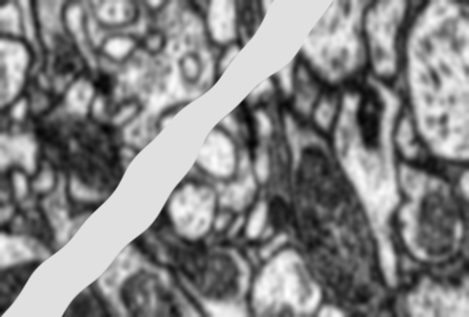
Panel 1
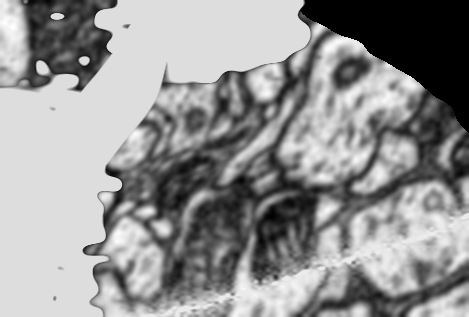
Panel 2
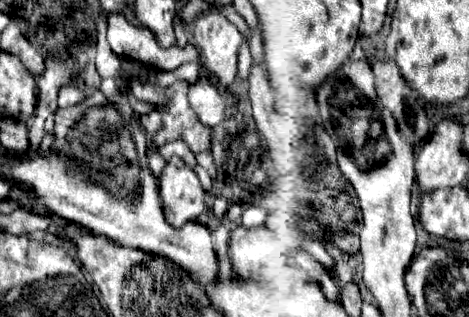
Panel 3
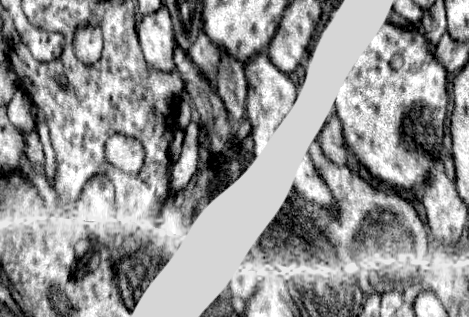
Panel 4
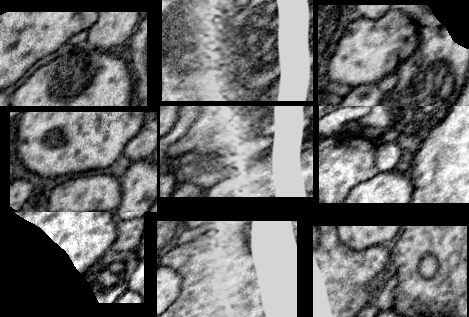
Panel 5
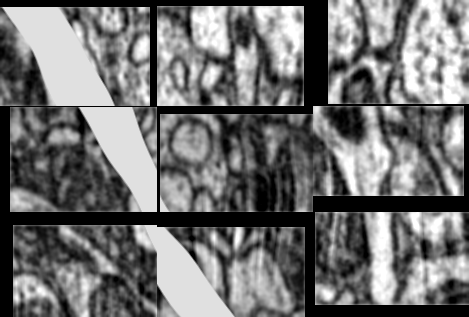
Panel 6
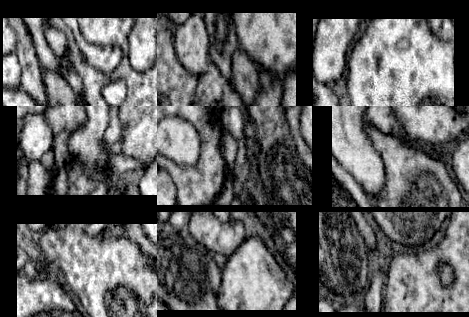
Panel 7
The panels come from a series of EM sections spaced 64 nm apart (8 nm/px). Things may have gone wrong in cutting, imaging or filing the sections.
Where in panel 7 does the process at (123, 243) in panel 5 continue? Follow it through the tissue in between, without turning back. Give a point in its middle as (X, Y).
(246, 82)

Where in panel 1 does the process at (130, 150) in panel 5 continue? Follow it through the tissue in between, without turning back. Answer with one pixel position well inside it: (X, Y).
(406, 138)

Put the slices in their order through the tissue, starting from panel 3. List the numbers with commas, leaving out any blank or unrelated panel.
3, 2, 6, 1, 7, 4, 5

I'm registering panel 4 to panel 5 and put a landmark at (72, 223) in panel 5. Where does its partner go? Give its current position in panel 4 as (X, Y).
(255, 6)

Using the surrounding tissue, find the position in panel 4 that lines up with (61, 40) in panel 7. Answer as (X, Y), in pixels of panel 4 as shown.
(2, 20)

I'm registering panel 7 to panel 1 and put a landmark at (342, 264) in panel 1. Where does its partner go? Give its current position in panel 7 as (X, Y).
(326, 255)

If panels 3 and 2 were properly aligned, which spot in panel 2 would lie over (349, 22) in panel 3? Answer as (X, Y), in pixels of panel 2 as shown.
(349, 169)

